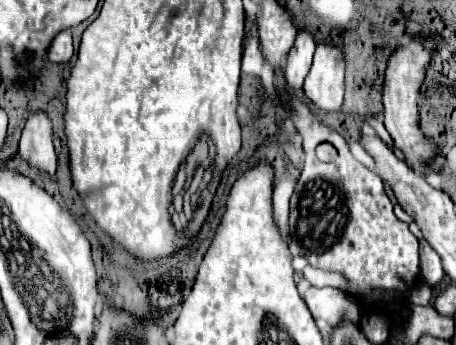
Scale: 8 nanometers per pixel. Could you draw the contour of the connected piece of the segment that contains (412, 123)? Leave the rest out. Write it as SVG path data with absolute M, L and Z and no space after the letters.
M420 38L416 42L410 42L408 46L398 48L398 52L388 60L386 68L386 88L384 88L384 126L390 132L394 144L404 152L406 162L414 170L422 170L420 160L424 156L436 156L434 146L422 136L422 130L418 126L418 94L424 80L424 70L430 62L430 48L426 44L432 44L430 38Z

